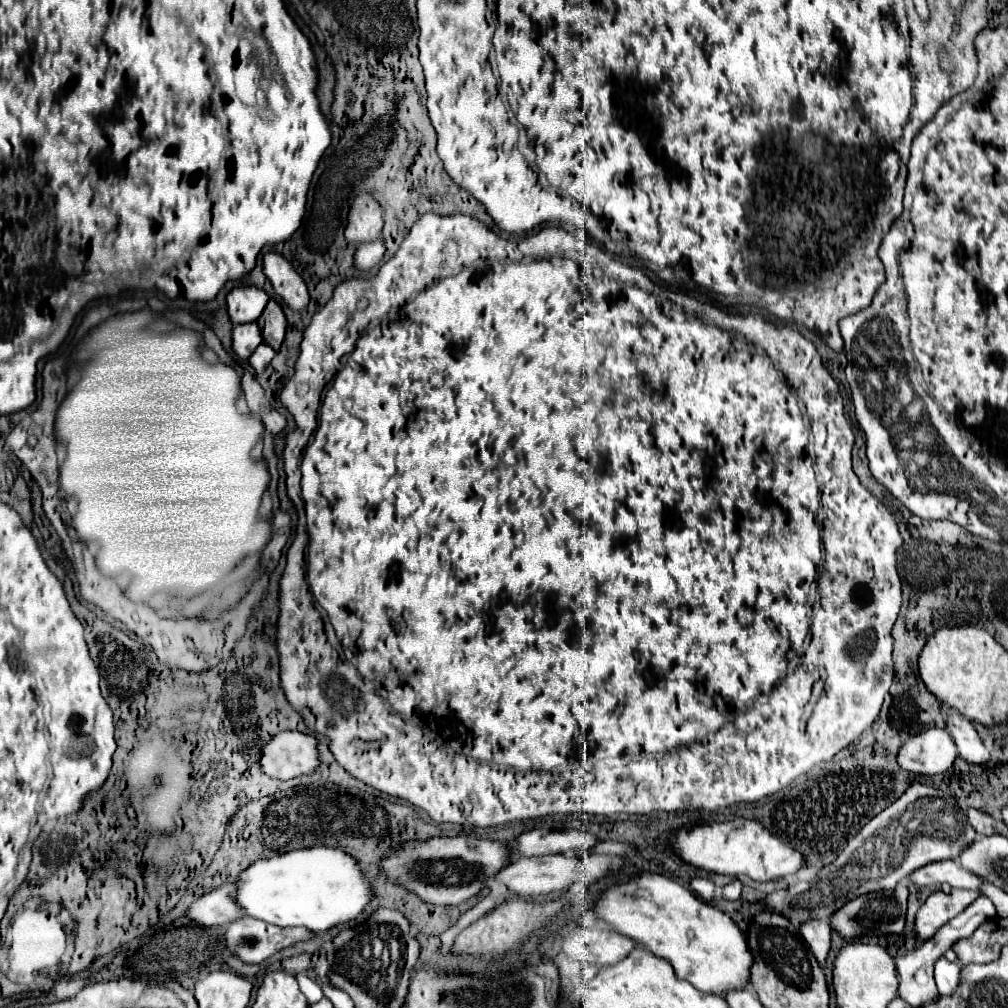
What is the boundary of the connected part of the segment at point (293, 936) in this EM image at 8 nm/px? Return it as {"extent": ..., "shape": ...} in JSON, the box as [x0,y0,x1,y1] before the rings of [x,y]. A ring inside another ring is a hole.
{"extent":[225,916,315,962],"shape":[[[243,916],[229,924],[225,932],[225,942],[229,950],[245,962],[263,962],[275,952],[295,946],[299,942],[311,940],[315,932],[307,928],[281,928],[257,918]]]}

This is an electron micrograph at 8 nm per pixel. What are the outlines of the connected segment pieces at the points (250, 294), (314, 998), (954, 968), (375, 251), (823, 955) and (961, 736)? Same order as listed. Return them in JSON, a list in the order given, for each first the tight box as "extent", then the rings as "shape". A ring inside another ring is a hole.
[{"extent":[227,286,269,324],"shape":[[[241,286],[227,294],[227,312],[233,324],[257,322],[267,302],[269,302],[269,296],[263,290],[255,286]]]},{"extent":[297,974,325,1004],"shape":[[[297,974],[297,982],[299,982],[299,986],[301,986],[301,992],[307,996],[309,1004],[315,1004],[315,1002],[319,1002],[319,1000],[325,998],[321,986],[319,986],[317,982],[313,982],[307,974]]]},{"extent":[935,956,959,996],"shape":[[[941,956],[935,962],[935,984],[939,994],[947,996],[953,994],[955,986],[959,984],[959,964],[957,962],[949,962],[945,956]]]},{"extent":[353,240,385,272],"shape":[[[383,240],[379,242],[371,242],[371,244],[363,244],[357,248],[355,256],[353,256],[353,264],[359,272],[369,272],[373,266],[377,266],[381,262],[385,254],[385,246]]]},{"extent":[801,922,831,968],"shape":[[[807,922],[801,926],[801,936],[805,938],[805,942],[809,944],[813,956],[817,958],[817,962],[821,964],[821,968],[825,968],[827,964],[827,954],[831,948],[831,928],[827,926],[829,922]]]},{"extent":[947,712,991,764],"shape":[[[953,712],[953,720],[949,718],[947,732],[953,736],[963,760],[967,760],[969,764],[987,764],[989,762],[989,758],[991,758],[989,750],[981,742],[973,724],[967,718],[963,718],[959,712]]]}]

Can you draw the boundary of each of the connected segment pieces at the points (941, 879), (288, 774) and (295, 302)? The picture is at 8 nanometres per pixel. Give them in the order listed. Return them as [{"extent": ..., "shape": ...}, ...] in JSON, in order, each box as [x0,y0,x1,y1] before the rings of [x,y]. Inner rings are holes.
[{"extent":[909,862,983,890],"shape":[[[933,862],[931,866],[923,866],[923,870],[915,870],[915,874],[911,874],[909,878],[921,886],[947,882],[951,888],[965,890],[977,890],[983,882],[983,878],[979,878],[975,872],[961,868],[957,862]]]},{"extent":[263,730,321,780],"shape":[[[291,730],[279,732],[263,746],[263,772],[277,780],[291,780],[303,774],[313,774],[321,766],[317,738]]]},{"extent":[263,252,311,310],"shape":[[[275,252],[265,254],[263,258],[263,272],[275,288],[275,294],[281,296],[291,310],[307,308],[311,296],[307,290],[305,280],[295,272],[295,268]]]}]

